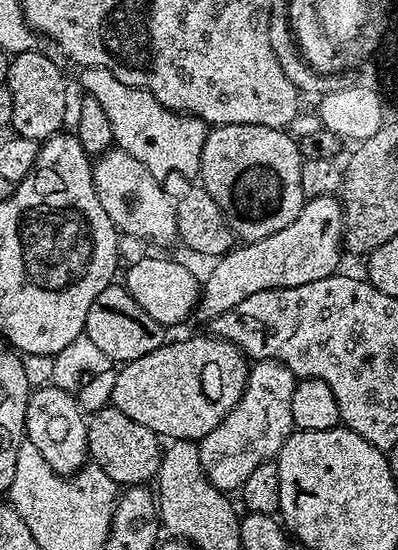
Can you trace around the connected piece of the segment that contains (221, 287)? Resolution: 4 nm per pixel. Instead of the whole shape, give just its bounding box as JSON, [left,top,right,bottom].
[195,196,344,322]

